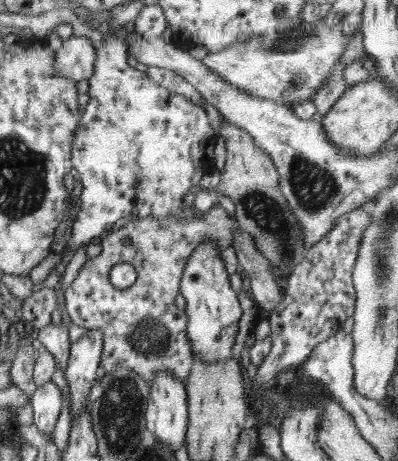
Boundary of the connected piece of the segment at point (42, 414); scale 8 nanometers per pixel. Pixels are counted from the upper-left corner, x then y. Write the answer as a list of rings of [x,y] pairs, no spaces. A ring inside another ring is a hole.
[[[52,382],[40,386],[31,399],[34,407],[35,428],[50,442],[54,441],[54,429],[64,402],[62,392]]]

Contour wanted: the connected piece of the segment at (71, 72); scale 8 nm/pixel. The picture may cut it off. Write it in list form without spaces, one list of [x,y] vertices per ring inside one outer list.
[[[70,37],[65,39],[61,47],[55,51],[55,68],[60,76],[72,79],[76,82],[79,80],[89,80],[94,70],[96,62],[96,48],[88,37]]]

